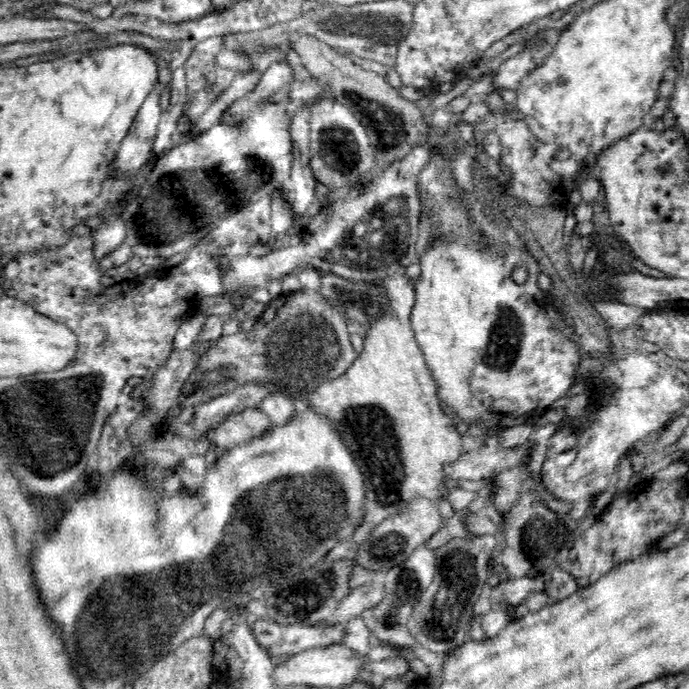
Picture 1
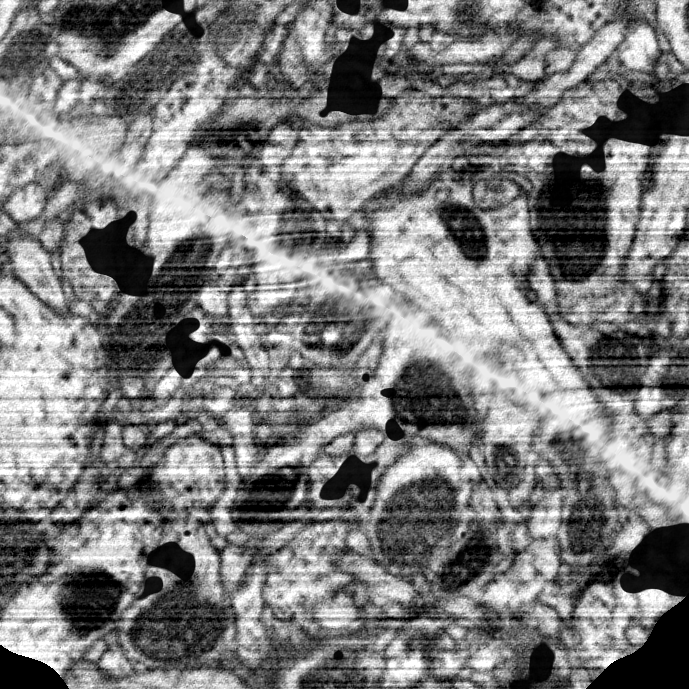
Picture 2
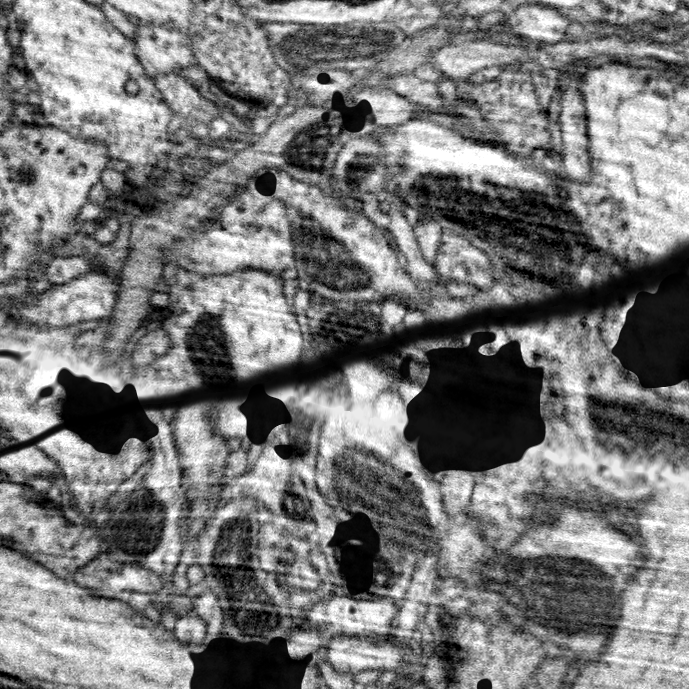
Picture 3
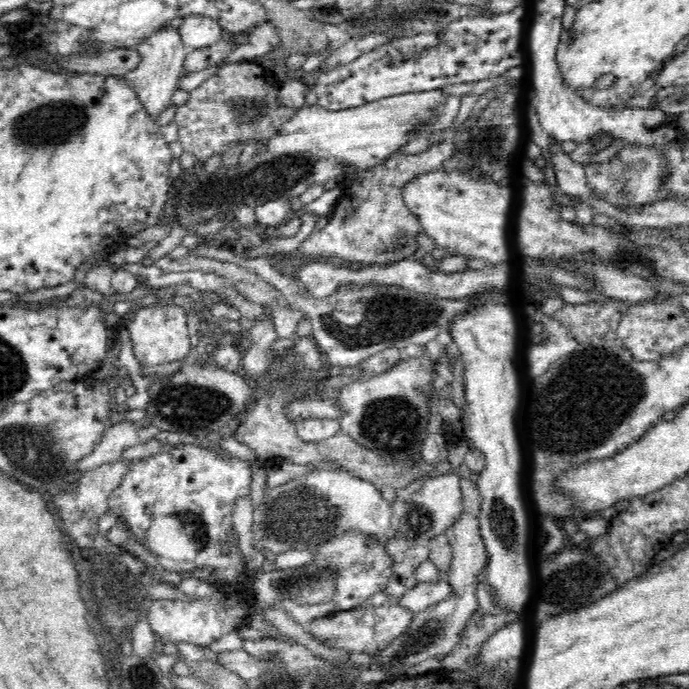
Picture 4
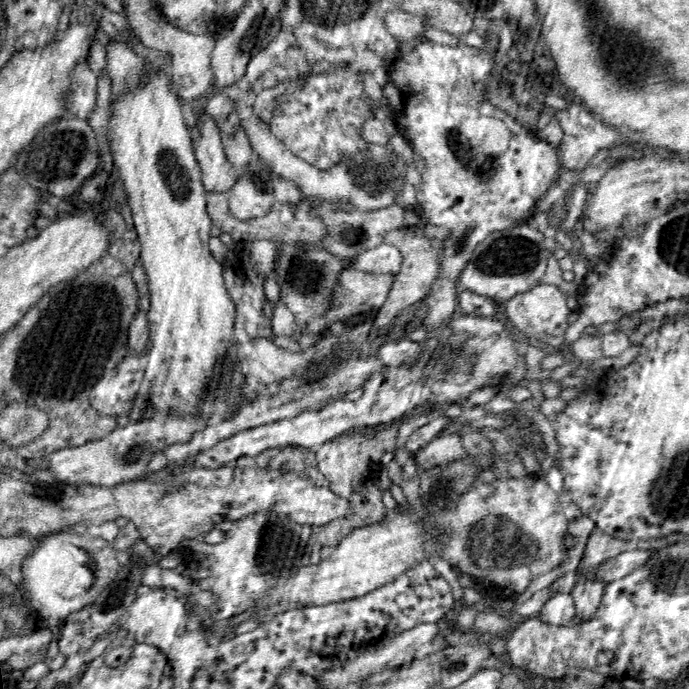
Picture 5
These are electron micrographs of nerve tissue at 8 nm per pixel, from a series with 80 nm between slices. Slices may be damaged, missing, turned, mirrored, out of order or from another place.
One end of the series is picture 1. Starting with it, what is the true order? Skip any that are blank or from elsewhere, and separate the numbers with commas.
1, 3, 2, 4, 5

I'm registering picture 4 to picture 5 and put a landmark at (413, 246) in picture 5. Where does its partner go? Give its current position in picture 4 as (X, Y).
(280, 441)

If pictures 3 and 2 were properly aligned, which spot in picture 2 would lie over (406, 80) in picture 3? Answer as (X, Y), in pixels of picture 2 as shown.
(126, 153)

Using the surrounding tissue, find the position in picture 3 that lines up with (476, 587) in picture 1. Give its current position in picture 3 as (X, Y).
(210, 572)

